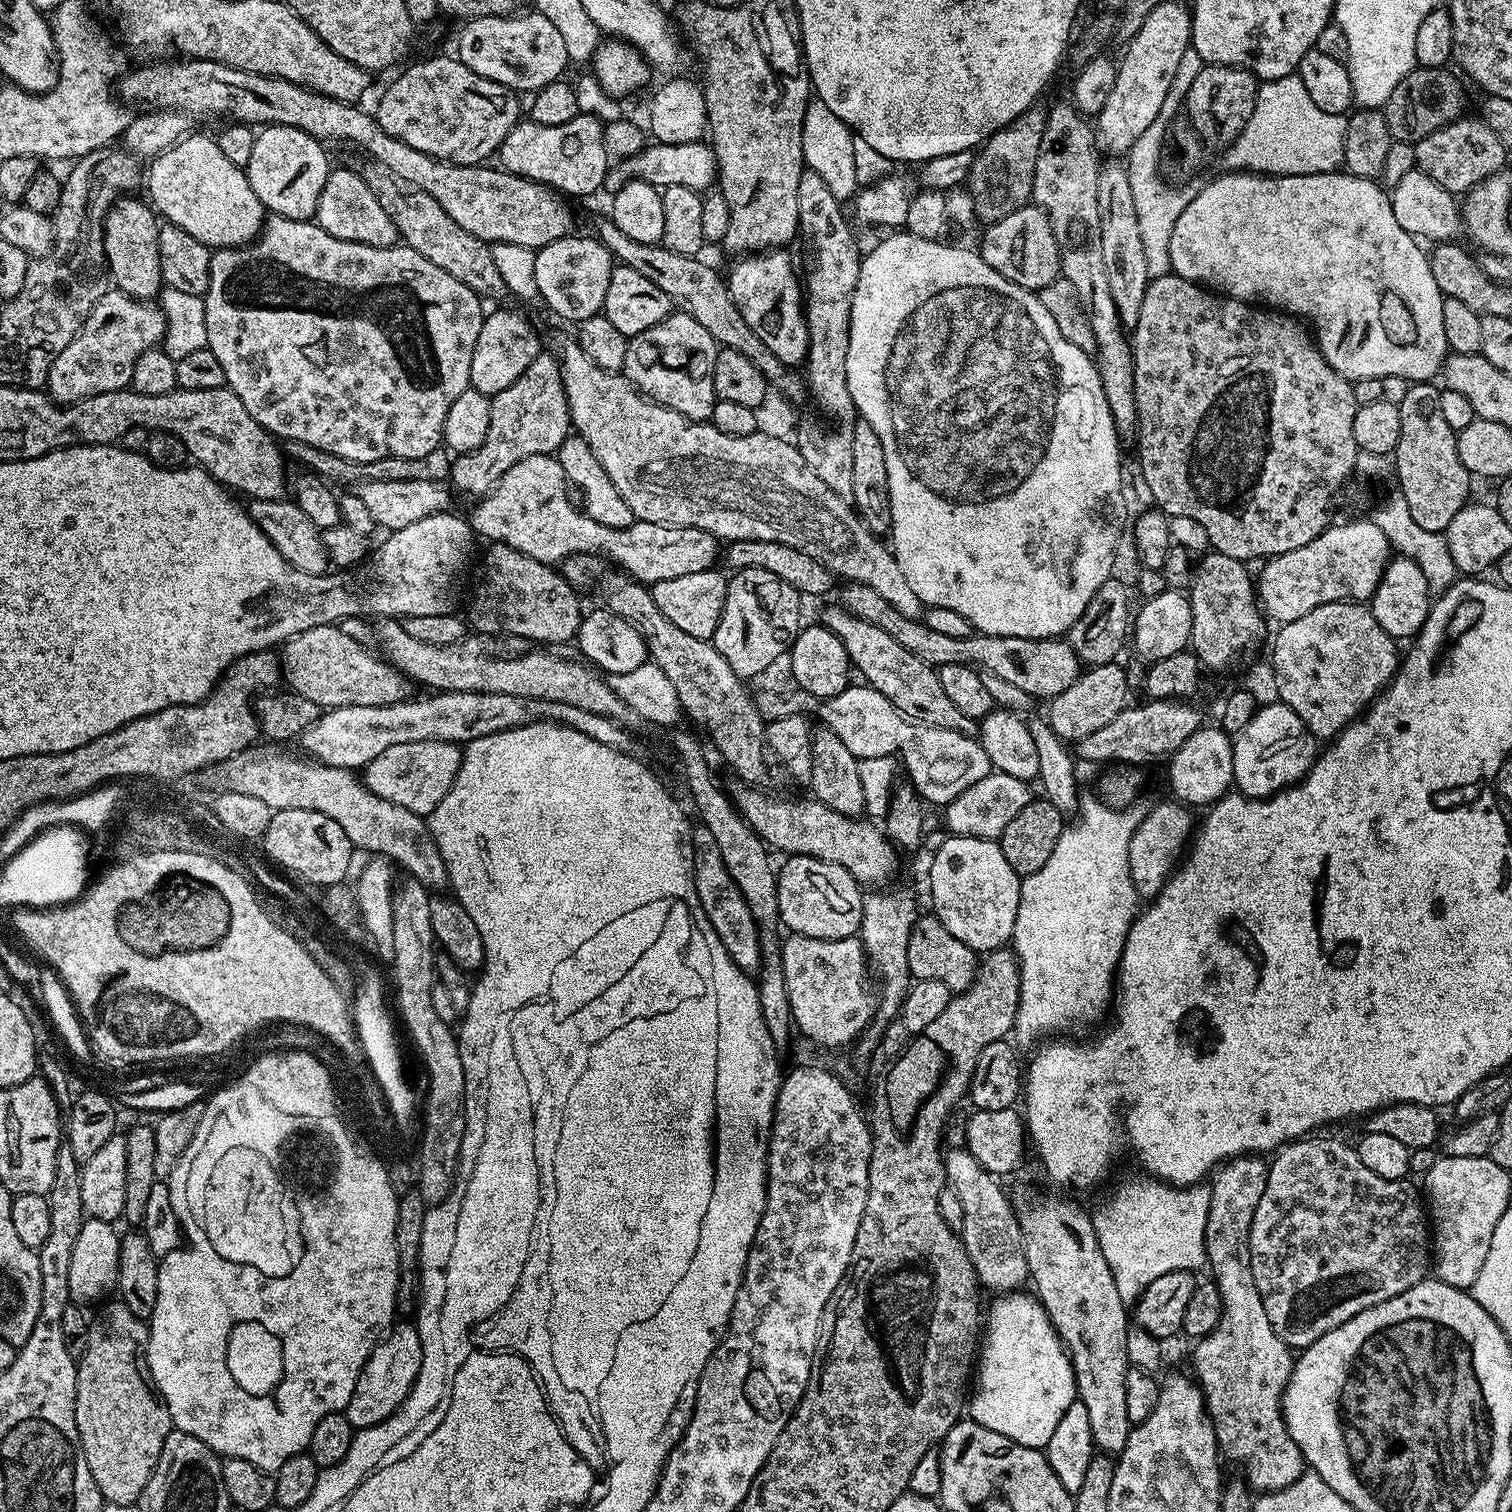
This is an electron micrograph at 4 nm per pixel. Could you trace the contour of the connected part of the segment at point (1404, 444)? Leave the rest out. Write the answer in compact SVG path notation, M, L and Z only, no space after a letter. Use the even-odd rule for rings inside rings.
M1432 382L1409 385L1405 397L1398 404L1401 433L1392 462L1396 466L1398 490L1406 498L1414 522L1422 530L1442 534L1447 531L1457 510L1464 508L1468 502L1474 480L1458 458L1456 433L1443 417L1440 394L1441 389Z

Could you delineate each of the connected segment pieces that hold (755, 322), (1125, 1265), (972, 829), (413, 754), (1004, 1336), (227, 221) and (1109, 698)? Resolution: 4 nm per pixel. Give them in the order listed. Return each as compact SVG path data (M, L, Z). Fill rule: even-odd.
M768 250L763 254L748 254L732 268L732 273L726 276L728 289L742 314L746 318L746 326L766 342L770 354L778 358L782 363L789 366L800 366L808 359L808 318L806 315L806 300L802 295L802 280L796 277L796 272L792 269L792 260L784 250ZM780 300L780 309L776 312L776 328L768 328L768 319L772 316L772 311L776 308L776 303Z
M1147 1174L1132 1176L1124 1180L1104 1201L1097 1212L1091 1213L1092 1225L1102 1250L1102 1258L1106 1258L1106 1266L1110 1266L1110 1274L1114 1274L1114 1286L1118 1286L1118 1298L1126 1306L1135 1302L1154 1282L1154 1278L1162 1278L1162 1274L1170 1274L1174 1270L1192 1272L1196 1268L1204 1268L1204 1235L1206 1234L1206 1218L1210 1214L1210 1187L1207 1183L1192 1184L1188 1188L1178 1188L1174 1184L1166 1184Z
M993 770L988 777L979 779L943 806L944 824L949 828L947 831L954 836L973 836L983 840L999 841L1006 826L1009 826L1027 804L1033 801L1034 793L1028 788L1031 788L1029 781L1010 778L1010 774Z
M446 740L402 742L402 746L390 746L388 752L378 754L378 758L368 764L362 779L374 795L427 818L447 794L448 785L460 768L461 755L461 749Z
M1018 1290L997 1295L996 1301L988 1308L988 1314L986 1310L986 1335L978 1352L978 1367L974 1372L976 1393L970 1396L970 1419L975 1424L986 1426L986 1430L994 1430L994 1434L1002 1434L1022 1446L1044 1450L1054 1434L1054 1426L1058 1426L1062 1414L1066 1414L1066 1410L1070 1410L1072 1403L1078 1399L1076 1375L1072 1370L1068 1349L1060 1341L1060 1335L1054 1330L1046 1310L1035 1295L1028 1293L1027 1296L1025 1292Z
M189 134L149 164L152 165L146 168L147 199L167 223L177 224L186 234L194 234L210 250L239 248L253 243L260 235L266 219L264 204L254 194L247 171L234 166L218 150L211 135Z
M1119 663L1093 664L1081 671L1080 677L1056 697L1049 699L1046 719L1059 740L1075 742L1094 734L1106 722L1118 718L1118 714L1129 703L1128 676L1119 668Z

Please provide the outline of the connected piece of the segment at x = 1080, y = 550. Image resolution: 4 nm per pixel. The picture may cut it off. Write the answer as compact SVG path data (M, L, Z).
M896 230L885 240L880 240L872 249L863 253L858 274L858 286L854 290L852 299L852 313L850 314L850 346L846 350L846 382L850 386L850 398L854 398L854 406L857 413L870 426L874 426L874 434L882 442L882 451L886 454L886 478L888 479L888 493L890 494L890 551L896 557L902 575L906 582L910 582L910 590L918 594L918 598L928 608L949 608L954 614L962 614L977 633L994 636L1013 636L1014 638L1044 640L1052 637L1063 637L1069 629L1078 622L1082 610L1090 606L1090 598L1112 575L1112 563L1116 560L1116 543L1120 540L1120 531L1125 531L1124 515L1128 508L1124 505L1124 476L1120 473L1120 447L1122 442L1116 435L1114 420L1110 414L1110 406L1106 402L1106 396L1102 390L1100 375L1096 369L1093 357L1084 353L1078 346L1071 345L1066 338L1062 338L1062 330L1054 323L1054 318L1042 306L1039 295L1035 291L1018 286L1010 282L998 270L994 270L984 259L979 251L968 248L955 248L952 242L927 240L918 238L913 232Z

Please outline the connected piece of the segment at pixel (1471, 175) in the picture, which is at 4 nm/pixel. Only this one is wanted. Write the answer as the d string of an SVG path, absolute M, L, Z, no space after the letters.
M1471 114L1434 130L1434 134L1422 138L1415 146L1416 168L1453 194L1467 194L1475 184L1481 184L1505 167L1504 143L1494 130L1490 130L1490 126L1486 126L1483 118L1476 117L1475 120Z

